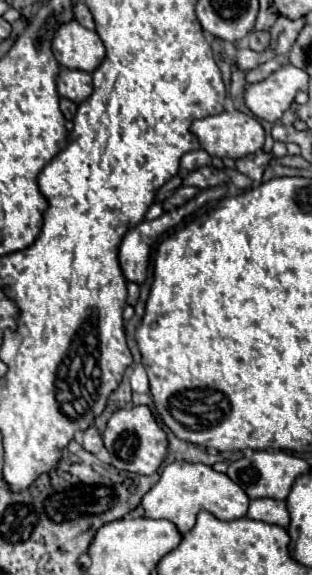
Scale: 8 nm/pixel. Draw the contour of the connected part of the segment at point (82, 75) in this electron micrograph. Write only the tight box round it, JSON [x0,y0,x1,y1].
[57,69,93,103]

